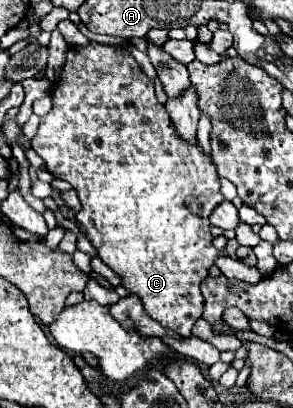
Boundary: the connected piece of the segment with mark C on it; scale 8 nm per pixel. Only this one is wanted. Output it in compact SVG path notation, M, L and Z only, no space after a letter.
M92 41L86 47L70 47L68 57L66 57L66 65L62 69L62 77L52 85L50 97L52 97L54 107L46 117L40 119L38 133L32 139L32 149L44 159L46 169L54 177L66 179L78 191L82 209L76 213L76 221L80 225L80 231L90 239L90 243L98 251L98 257L122 279L124 289L128 293L138 295L142 299L146 313L152 319L158 319L160 325L174 329L176 333L180 333L184 337L190 337L190 329L202 317L202 309L204 309L204 297L200 293L200 285L208 277L208 269L214 265L214 261L218 257L218 249L212 245L212 233L210 233L210 221L208 221L212 209L224 199L220 193L216 167L202 153L200 147L188 149L188 145L184 145L184 141L180 141L180 137L176 137L176 133L172 129L172 121L170 121L164 105L160 105L156 99L152 81L142 73L142 69L138 67L138 63L134 61L134 57L130 53L124 53L124 55L118 53L118 45L110 47L110 45L100 45L100 43Z

